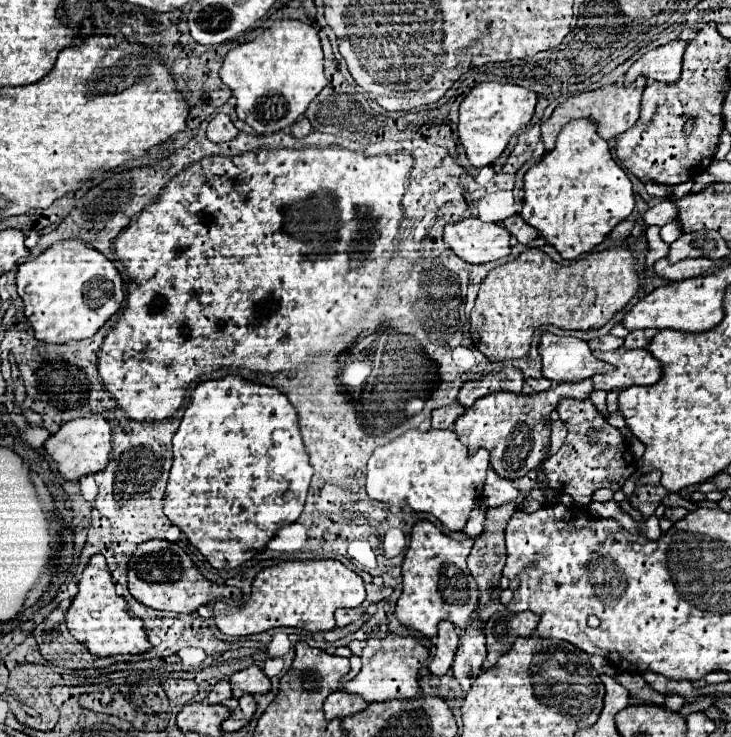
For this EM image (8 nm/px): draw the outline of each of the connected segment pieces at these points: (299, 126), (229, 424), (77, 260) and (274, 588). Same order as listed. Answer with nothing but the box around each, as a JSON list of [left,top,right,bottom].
[[290,117,312,137],[164,375,314,569],[16,241,124,345],[214,561,366,637]]

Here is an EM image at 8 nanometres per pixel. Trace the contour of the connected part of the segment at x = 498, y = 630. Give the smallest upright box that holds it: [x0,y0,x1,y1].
[484,611,540,669]

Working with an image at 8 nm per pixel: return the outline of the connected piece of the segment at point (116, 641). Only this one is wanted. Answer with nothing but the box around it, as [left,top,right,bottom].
[66,555,152,657]

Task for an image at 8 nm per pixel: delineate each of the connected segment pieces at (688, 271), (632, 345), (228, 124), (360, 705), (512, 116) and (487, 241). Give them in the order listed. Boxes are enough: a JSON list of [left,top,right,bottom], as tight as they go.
[[654,257,714,281],[624,329,658,349],[206,113,238,143],[324,691,368,721],[458,83,536,167],[446,219,510,263]]

